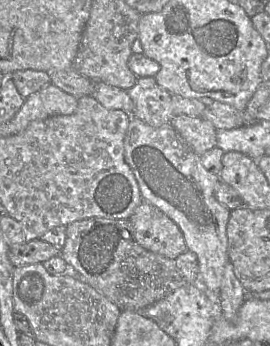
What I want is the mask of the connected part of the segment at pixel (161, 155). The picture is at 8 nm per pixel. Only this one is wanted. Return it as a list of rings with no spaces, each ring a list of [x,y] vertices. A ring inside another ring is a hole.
[[[133,115],[124,138],[124,156],[138,182],[143,200],[159,208],[179,226],[188,250],[197,255],[200,270],[197,284],[206,291],[218,294],[225,266],[229,261],[227,224],[231,213],[214,195],[215,185],[220,181],[219,175],[203,166],[200,155],[184,142],[172,124],[152,127]]]

